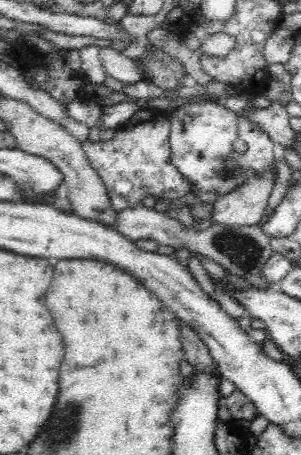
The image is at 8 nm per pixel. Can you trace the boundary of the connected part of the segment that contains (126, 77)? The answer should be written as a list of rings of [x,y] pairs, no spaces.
[[[108,47],[100,48],[101,61],[107,76],[126,85],[137,83],[143,79],[141,70],[133,63],[133,59]]]

